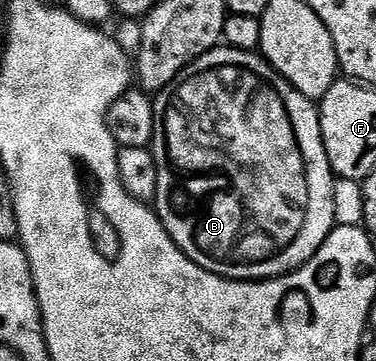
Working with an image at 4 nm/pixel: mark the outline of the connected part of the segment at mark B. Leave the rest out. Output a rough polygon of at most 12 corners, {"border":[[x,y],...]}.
{"border":[[261,53],[173,87],[156,213],[240,282],[336,225],[319,107]]}

